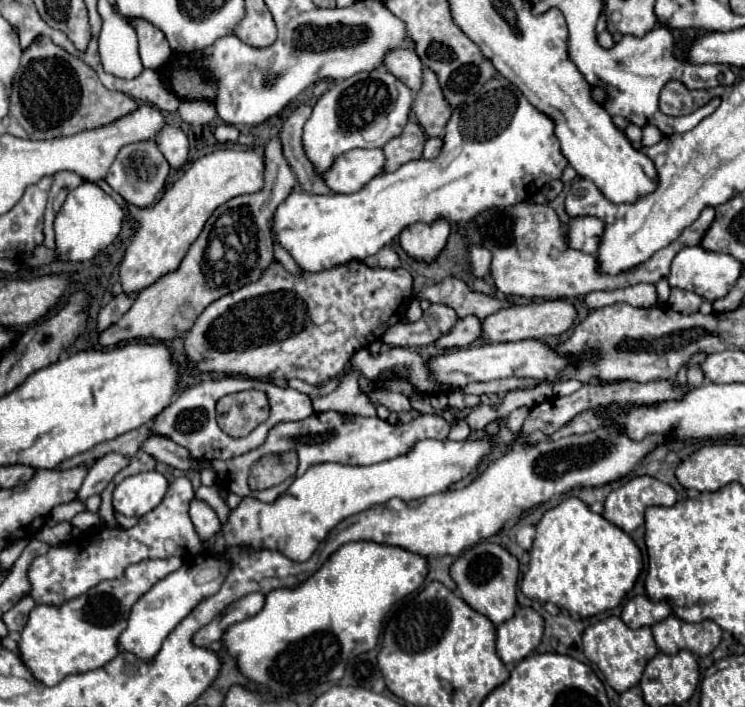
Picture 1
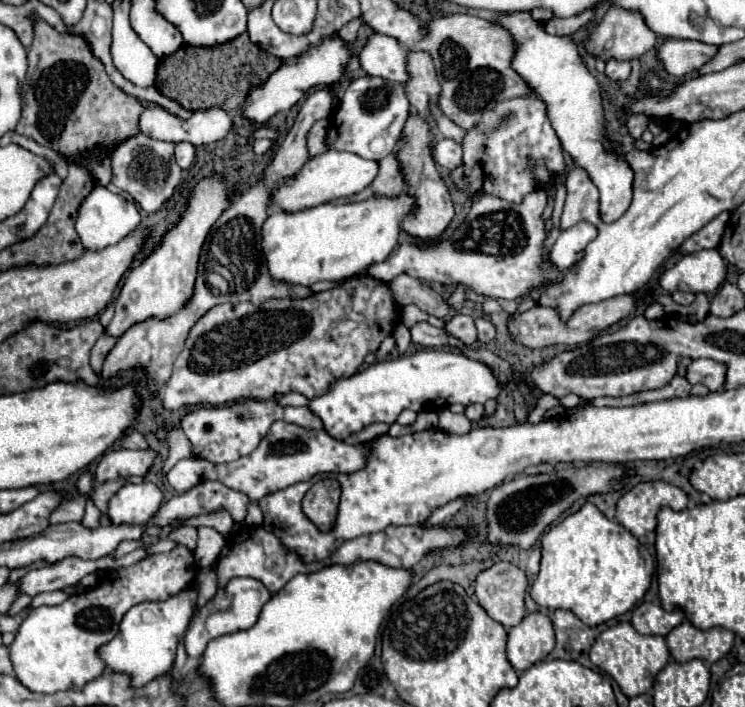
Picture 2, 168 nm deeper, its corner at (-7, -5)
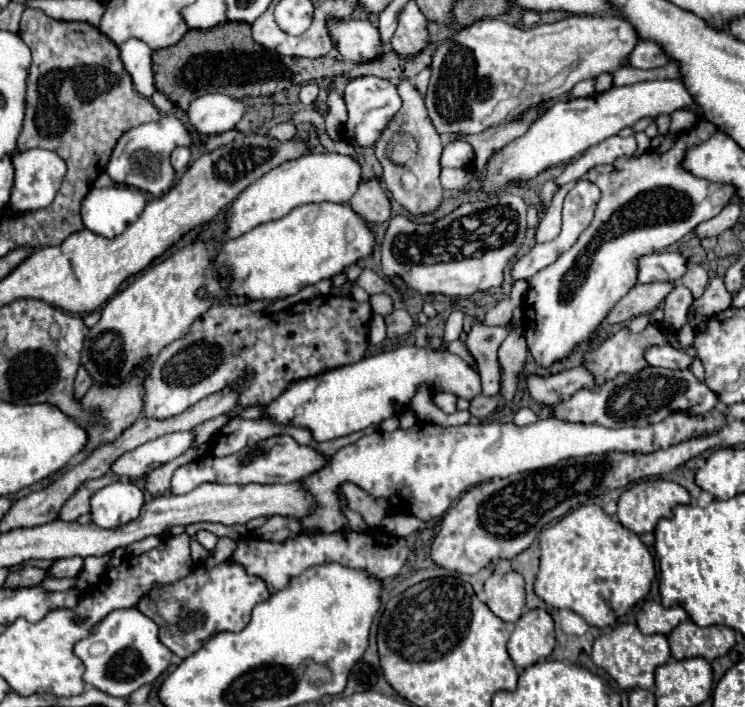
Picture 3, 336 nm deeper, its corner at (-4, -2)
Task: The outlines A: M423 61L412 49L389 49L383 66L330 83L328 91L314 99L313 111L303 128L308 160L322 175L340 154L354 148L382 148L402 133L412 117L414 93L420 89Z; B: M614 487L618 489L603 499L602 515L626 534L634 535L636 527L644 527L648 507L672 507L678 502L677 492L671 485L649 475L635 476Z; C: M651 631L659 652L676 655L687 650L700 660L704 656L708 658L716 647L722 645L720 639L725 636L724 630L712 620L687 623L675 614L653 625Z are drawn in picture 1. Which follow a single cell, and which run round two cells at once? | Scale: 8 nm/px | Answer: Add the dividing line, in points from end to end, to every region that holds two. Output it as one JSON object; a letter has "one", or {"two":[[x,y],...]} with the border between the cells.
{"A":{"two":[[383,65],[398,79],[413,93]]},"B":"one","C":"one"}

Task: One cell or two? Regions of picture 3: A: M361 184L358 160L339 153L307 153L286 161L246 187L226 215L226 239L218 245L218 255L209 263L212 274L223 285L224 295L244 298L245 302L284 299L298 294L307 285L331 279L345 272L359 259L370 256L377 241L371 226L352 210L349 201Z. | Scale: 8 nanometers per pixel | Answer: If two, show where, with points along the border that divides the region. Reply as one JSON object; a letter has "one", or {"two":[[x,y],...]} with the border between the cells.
{"A":{"two":[[348,204],[329,201],[301,204],[278,218],[261,222],[235,238],[226,239]]}}

